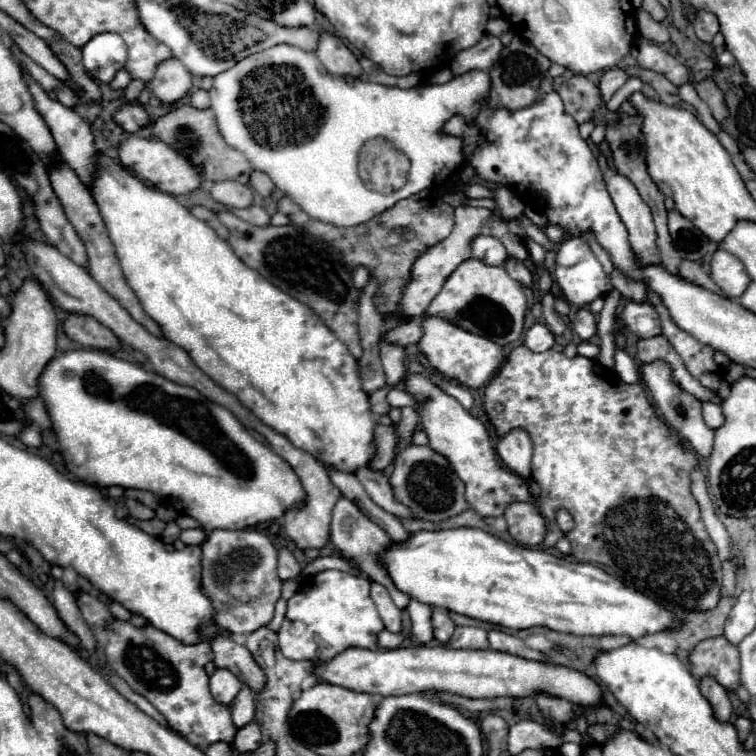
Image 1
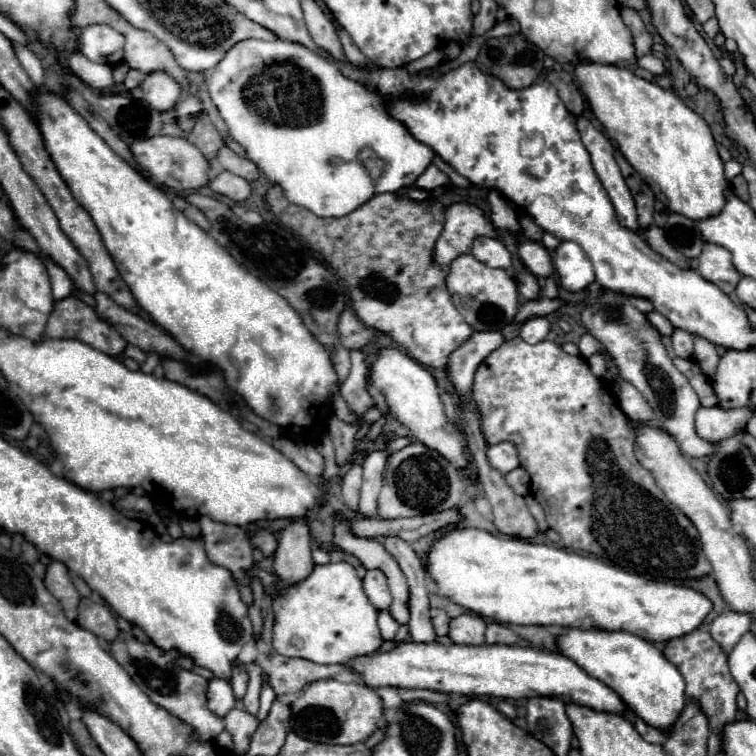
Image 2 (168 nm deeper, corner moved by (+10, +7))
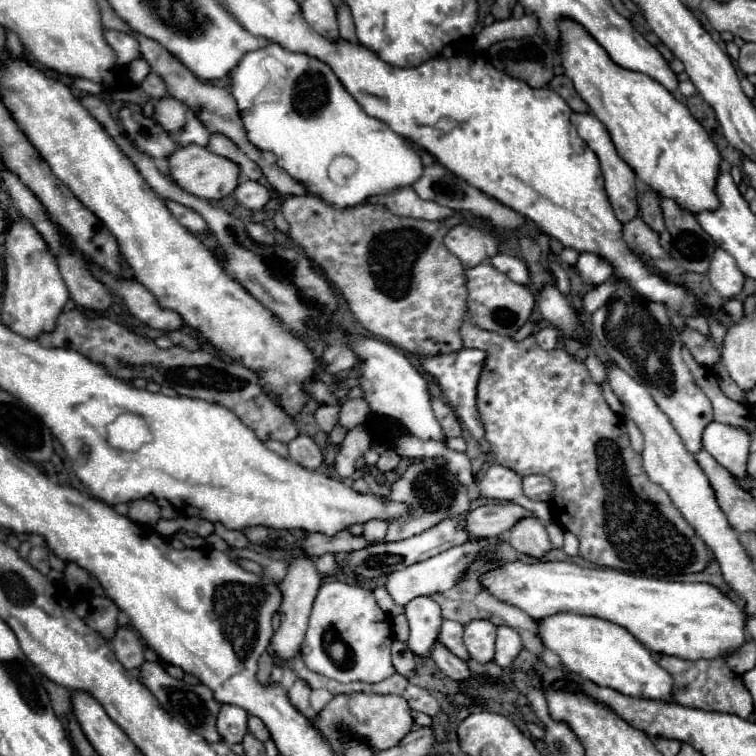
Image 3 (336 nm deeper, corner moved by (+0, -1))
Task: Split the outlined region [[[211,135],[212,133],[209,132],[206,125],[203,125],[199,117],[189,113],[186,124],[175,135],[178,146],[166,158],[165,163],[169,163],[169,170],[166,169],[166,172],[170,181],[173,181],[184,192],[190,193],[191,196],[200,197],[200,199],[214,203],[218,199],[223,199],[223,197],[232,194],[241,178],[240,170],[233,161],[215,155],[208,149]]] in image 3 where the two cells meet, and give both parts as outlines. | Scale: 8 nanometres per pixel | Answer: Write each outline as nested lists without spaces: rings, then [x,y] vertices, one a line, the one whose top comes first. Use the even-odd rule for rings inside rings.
[[[189,113],[186,124],[175,135],[175,140],[178,146],[195,144],[205,147],[208,146],[211,135],[199,117]]]
[[[195,144],[177,146],[175,151],[166,158],[165,163],[169,163],[169,170],[166,169],[166,172],[170,181],[173,181],[184,192],[190,193],[191,196],[200,197],[212,203],[232,194],[241,180],[240,170],[235,163],[228,161],[225,157],[215,155],[208,146],[200,147]]]

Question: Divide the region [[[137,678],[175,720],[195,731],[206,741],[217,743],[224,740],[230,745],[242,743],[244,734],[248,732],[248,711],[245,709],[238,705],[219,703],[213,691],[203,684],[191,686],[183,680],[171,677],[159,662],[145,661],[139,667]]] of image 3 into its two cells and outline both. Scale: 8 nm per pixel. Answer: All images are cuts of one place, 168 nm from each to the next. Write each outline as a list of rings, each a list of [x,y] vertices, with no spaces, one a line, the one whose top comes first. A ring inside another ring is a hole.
[[[145,661],[140,665],[137,678],[151,691],[156,701],[159,701],[160,705],[172,717],[175,717],[175,720],[192,729],[208,742],[217,743],[222,740],[216,725],[221,703],[215,699],[213,691],[208,689],[207,686],[203,686],[203,684],[188,685],[183,680],[171,677],[159,662],[155,663],[153,661]]]
[[[221,704],[216,725],[222,740],[230,745],[242,743],[248,732],[248,711],[238,705]]]

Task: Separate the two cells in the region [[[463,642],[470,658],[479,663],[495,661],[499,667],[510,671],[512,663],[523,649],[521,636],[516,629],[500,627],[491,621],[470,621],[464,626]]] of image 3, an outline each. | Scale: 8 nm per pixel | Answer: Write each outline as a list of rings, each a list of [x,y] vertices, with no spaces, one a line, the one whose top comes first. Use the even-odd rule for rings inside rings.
[[[470,621],[464,626],[463,642],[470,658],[479,663],[494,661],[497,626],[491,621]]]
[[[499,626],[496,633],[495,663],[504,670],[510,671],[512,663],[522,649],[523,642],[516,629]]]

